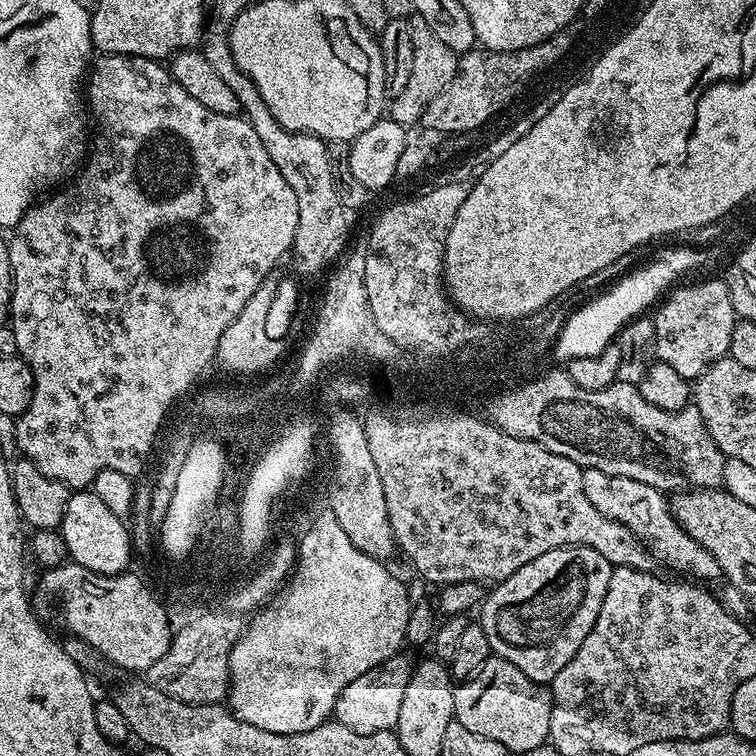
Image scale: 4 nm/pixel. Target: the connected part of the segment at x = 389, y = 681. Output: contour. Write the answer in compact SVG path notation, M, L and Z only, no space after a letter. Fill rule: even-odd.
M397 654L374 670L362 674L362 678L354 678L354 682L350 682L350 686L346 686L346 690L342 690L338 698L334 713L335 723L358 734L393 731L398 722L398 710L402 710L402 694L406 694L413 669L413 661L408 661L404 654Z

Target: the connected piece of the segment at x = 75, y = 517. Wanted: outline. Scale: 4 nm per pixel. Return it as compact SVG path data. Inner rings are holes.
M76 490L71 493L66 502L66 514L62 518L59 529L64 535L64 541L68 547L68 555L71 563L86 566L86 570L94 570L103 576L117 576L120 572L129 571L132 558L134 559L133 542L130 528L118 514L113 514L101 500L98 494L90 490Z

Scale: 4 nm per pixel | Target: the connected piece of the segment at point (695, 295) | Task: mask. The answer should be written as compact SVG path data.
M723 279L704 280L701 284L688 283L673 287L659 301L654 319L657 361L671 366L677 374L682 374L682 378L692 382L711 364L728 355L730 338L734 334L738 317L728 293L727 283Z

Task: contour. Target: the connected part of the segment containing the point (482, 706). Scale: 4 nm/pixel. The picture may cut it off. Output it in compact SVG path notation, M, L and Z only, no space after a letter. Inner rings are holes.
M494 654L473 676L457 683L455 689L455 723L466 726L470 734L482 734L482 738L502 742L502 746L506 746L512 754L523 754L526 750L534 750L534 746L549 743L550 714L552 713L551 691L545 685L526 678L526 674L522 674L522 670L514 666L514 662L506 662L502 657Z

